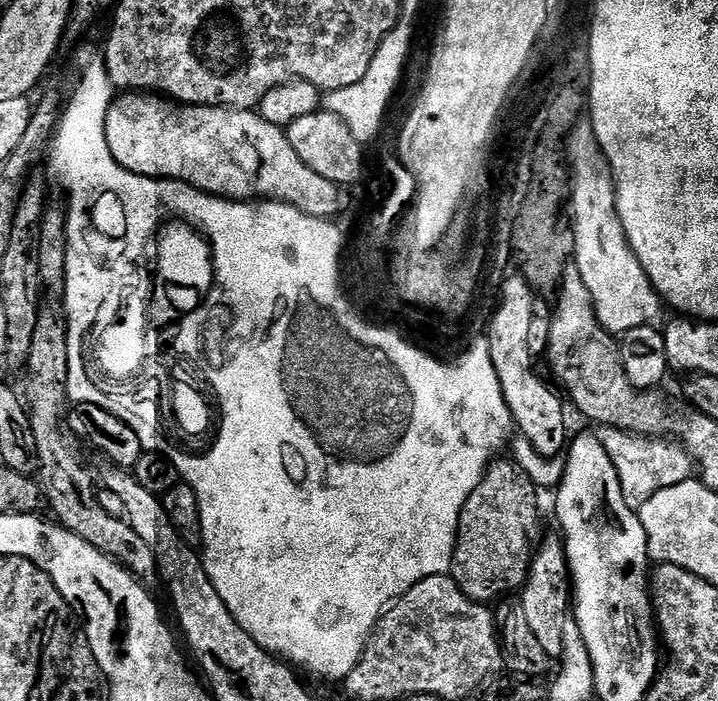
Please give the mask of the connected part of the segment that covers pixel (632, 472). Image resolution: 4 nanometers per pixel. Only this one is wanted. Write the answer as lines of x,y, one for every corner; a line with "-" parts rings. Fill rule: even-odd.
601,427
598,435
606,454
610,454
618,470
626,506
638,510
651,496
658,494
658,490
678,486
693,475
694,461
689,449
683,443
673,442
668,438
637,436
630,432
623,432
620,428

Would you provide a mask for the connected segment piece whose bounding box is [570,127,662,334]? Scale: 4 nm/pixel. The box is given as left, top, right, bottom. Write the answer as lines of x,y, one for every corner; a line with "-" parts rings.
582,127
576,133
572,150
577,168
577,221
570,224
576,239
574,262
582,274
582,282
586,282
586,290
590,290
594,298
598,322
613,334
623,334
641,328
643,324
655,325
662,309
660,295
646,270
642,270
642,262
638,262
622,230
608,168
596,149
596,141
592,139
588,127

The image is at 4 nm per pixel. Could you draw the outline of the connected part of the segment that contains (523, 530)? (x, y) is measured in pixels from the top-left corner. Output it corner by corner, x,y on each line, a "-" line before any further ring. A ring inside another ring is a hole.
497,458
488,465
482,482
466,498
456,531
456,549
452,555
451,577
455,584
470,599
480,604
491,605
509,594
519,593
528,580
528,568
541,539
540,496
536,483
511,458

